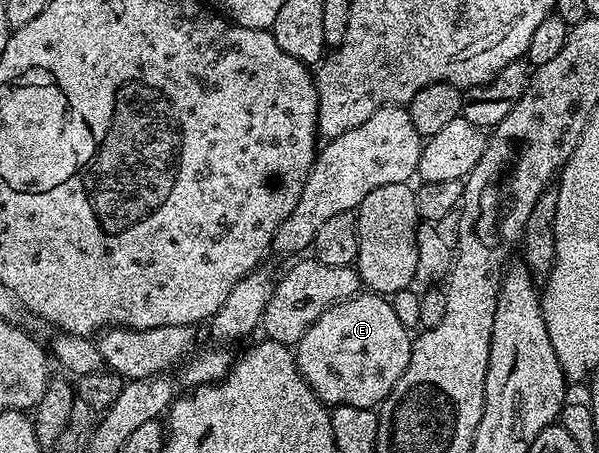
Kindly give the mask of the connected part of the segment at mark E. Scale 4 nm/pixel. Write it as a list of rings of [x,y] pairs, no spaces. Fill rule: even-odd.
[[[359,294],[333,304],[308,326],[293,349],[294,364],[303,382],[323,404],[351,404],[374,410],[404,374],[411,343],[411,333],[396,318],[393,303],[387,297]]]

